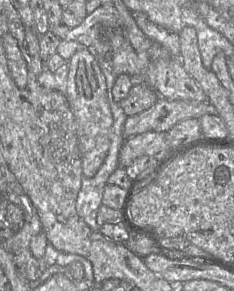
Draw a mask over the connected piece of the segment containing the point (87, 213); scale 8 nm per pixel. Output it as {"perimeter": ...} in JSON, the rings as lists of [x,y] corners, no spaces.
{"perimeter":[[[106,156],[102,166],[94,177],[82,176],[81,188],[76,198],[76,212],[83,221],[94,231],[99,231],[96,217],[99,207],[102,205],[104,187],[108,177],[117,169],[112,168],[111,156]]]}

